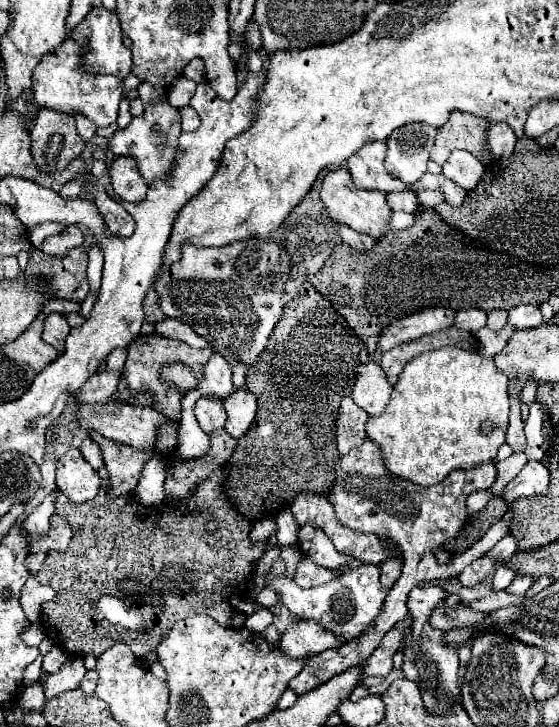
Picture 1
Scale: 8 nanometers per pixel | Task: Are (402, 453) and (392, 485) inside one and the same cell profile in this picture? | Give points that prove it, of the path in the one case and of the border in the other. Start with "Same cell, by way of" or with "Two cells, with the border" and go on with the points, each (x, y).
Two cells, with the border (366, 436), (369, 436), (379, 444), (383, 452), (385, 467), (391, 473), (411, 483), (416, 483), (421, 487), (438, 485), (454, 470)

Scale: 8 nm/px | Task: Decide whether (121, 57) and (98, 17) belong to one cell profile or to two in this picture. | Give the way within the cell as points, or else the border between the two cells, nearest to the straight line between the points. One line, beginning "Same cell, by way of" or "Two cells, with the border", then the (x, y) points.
Same cell, by way of (100, 43)

